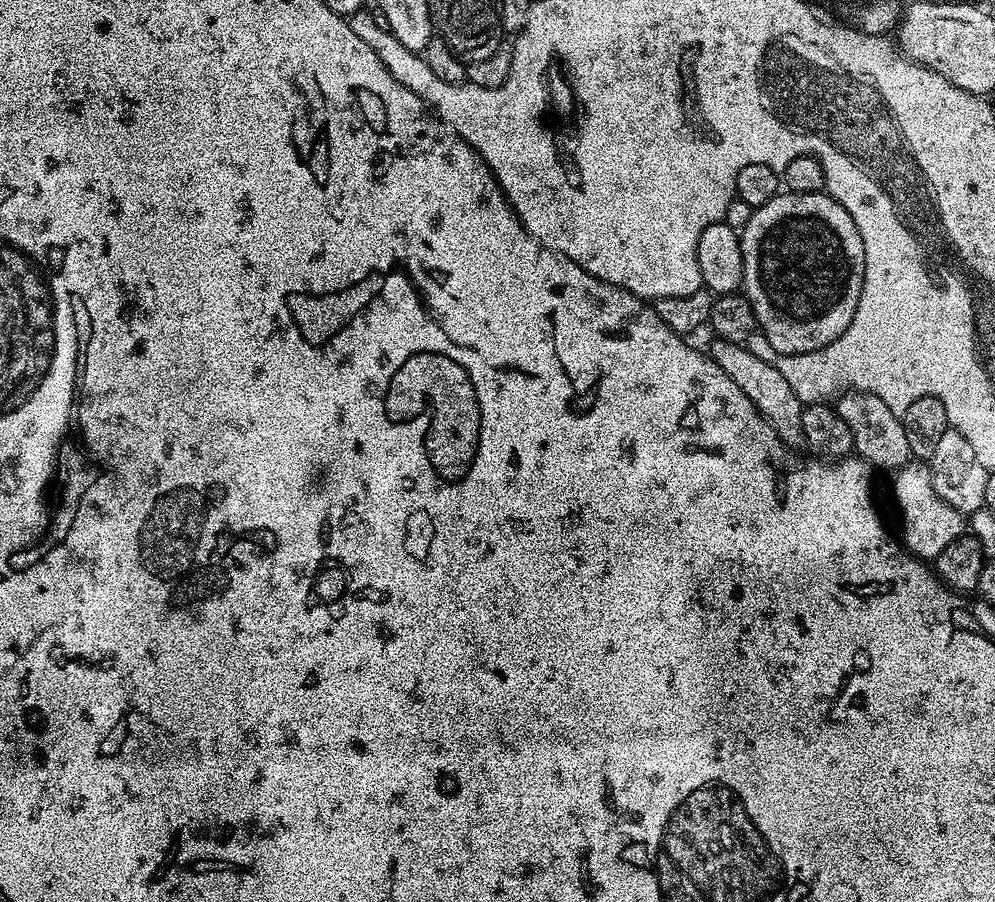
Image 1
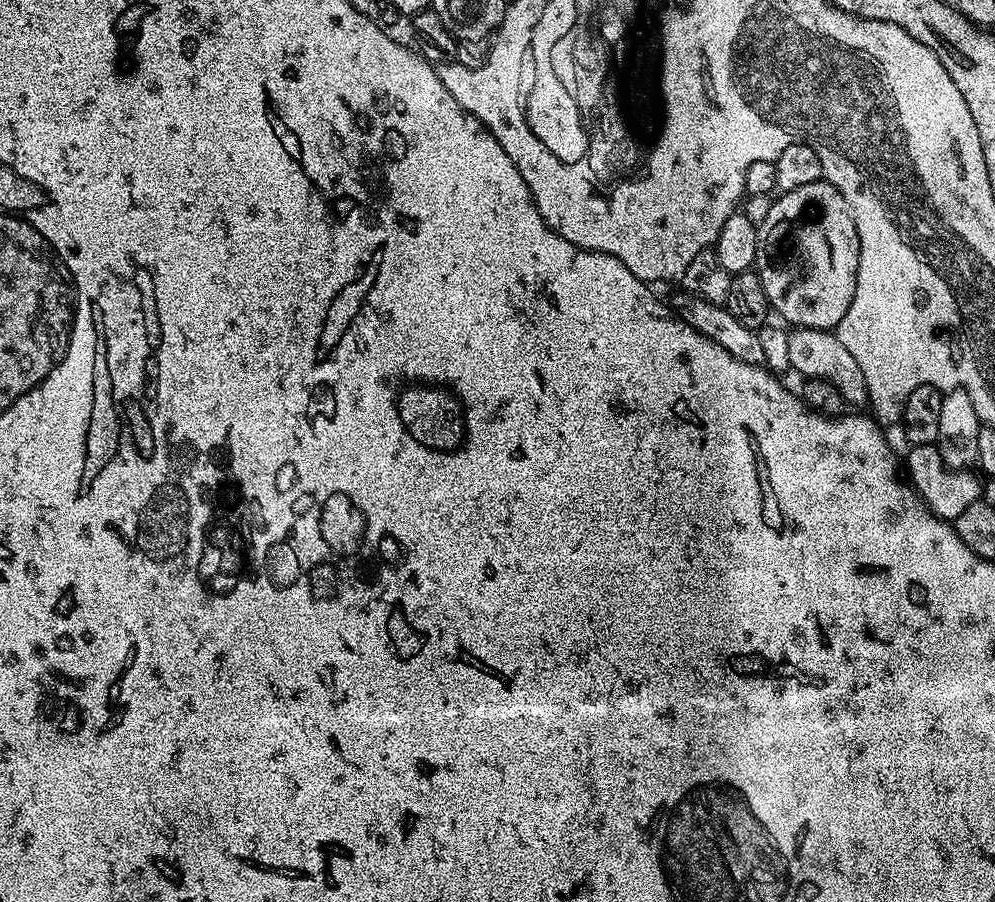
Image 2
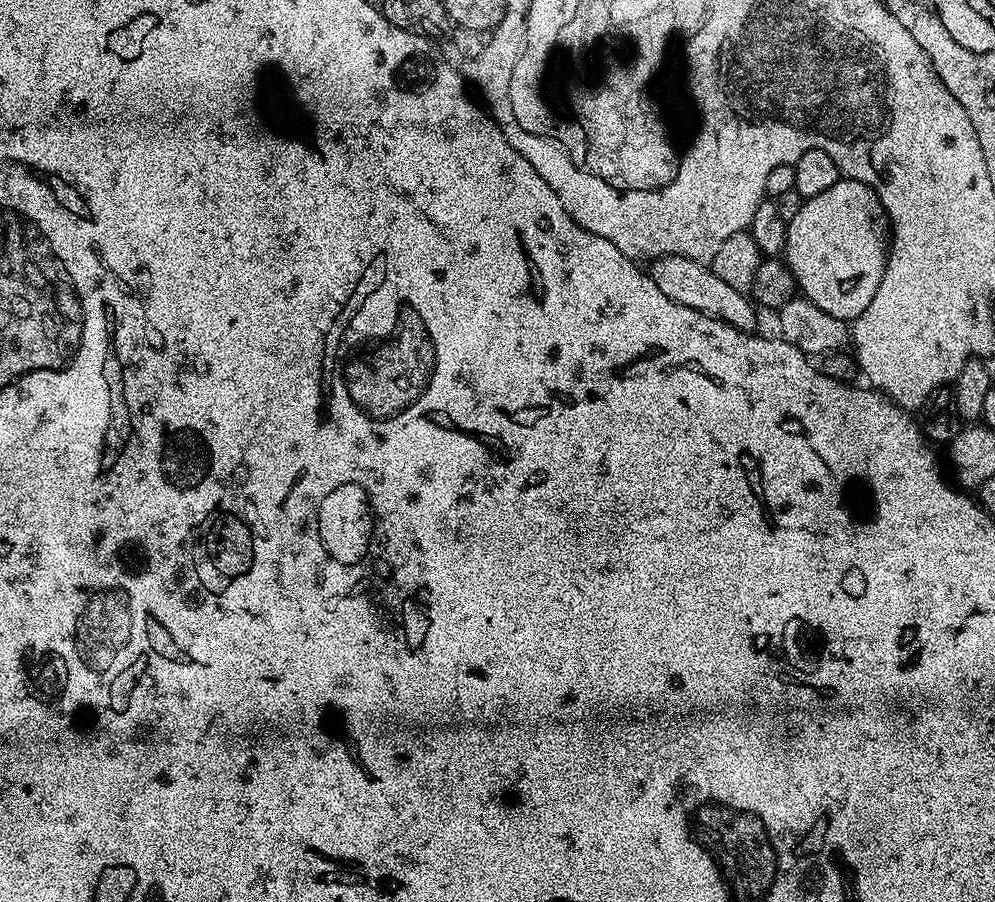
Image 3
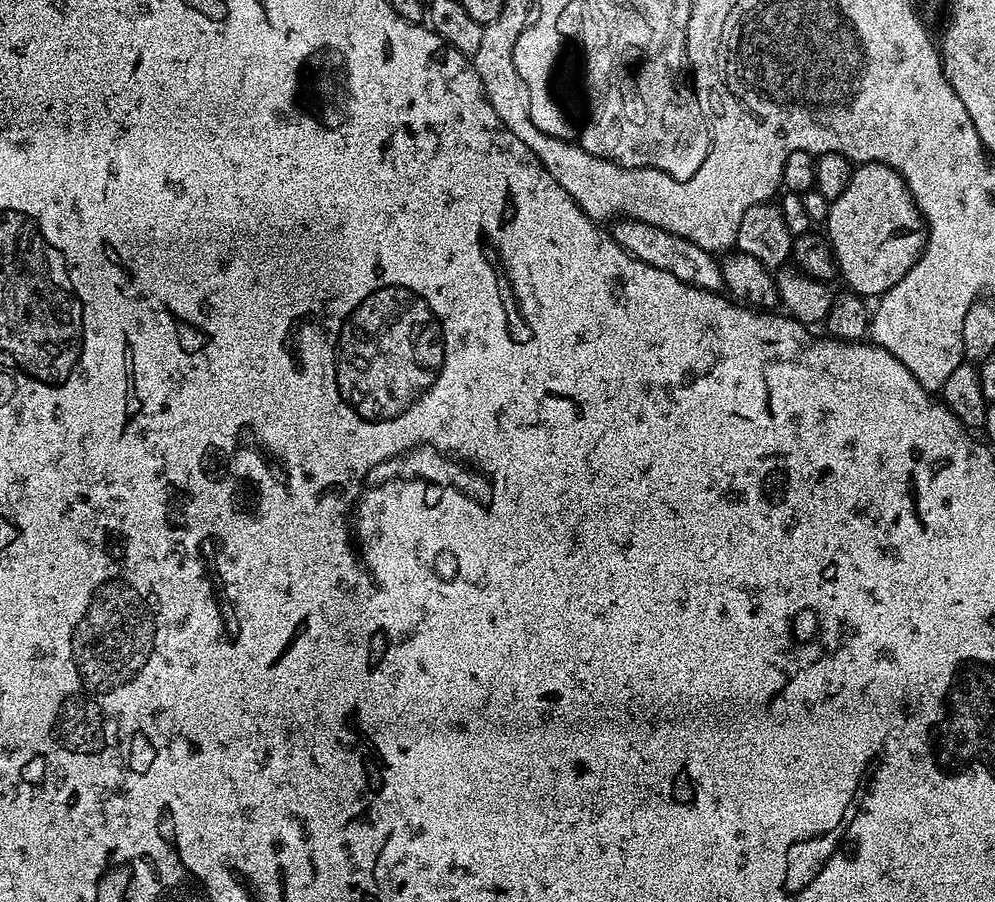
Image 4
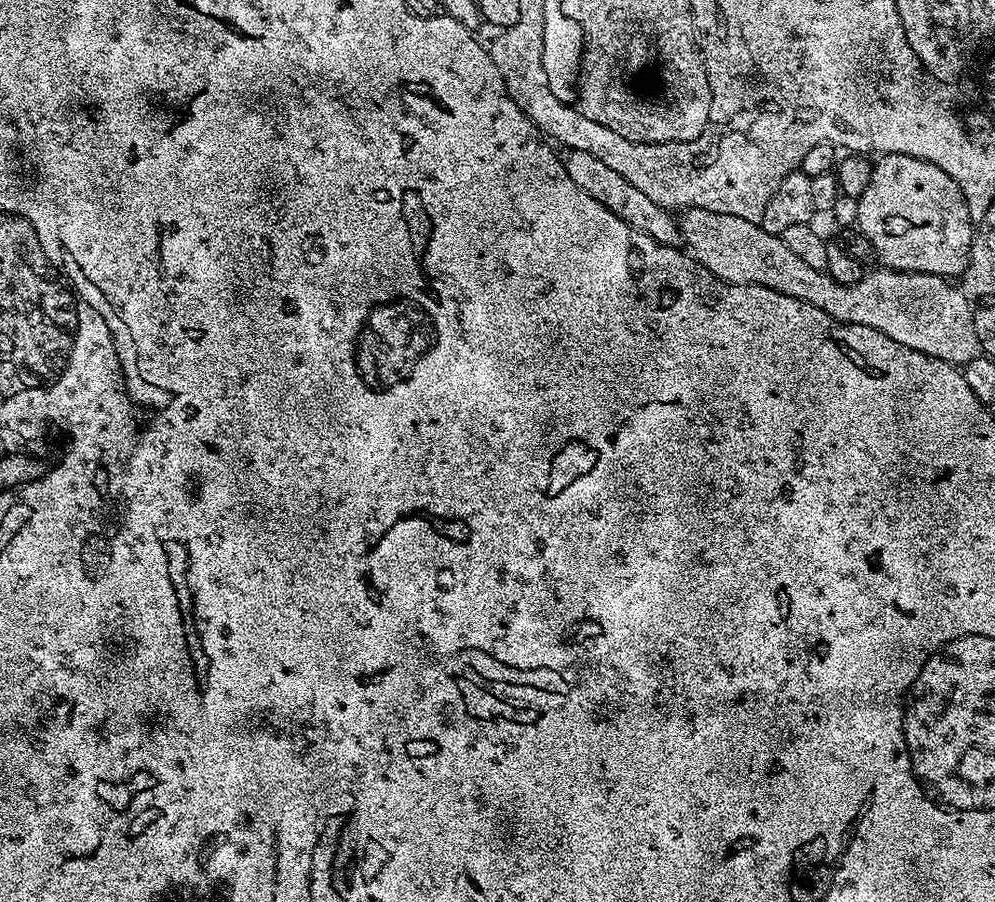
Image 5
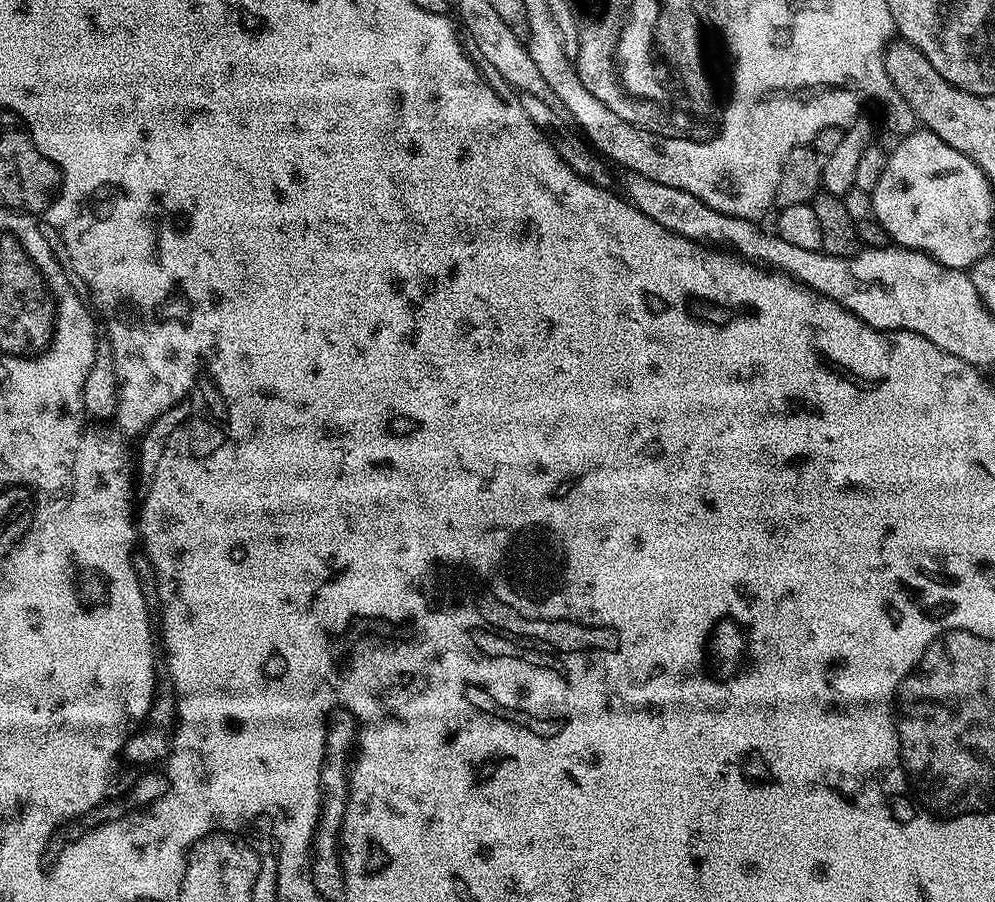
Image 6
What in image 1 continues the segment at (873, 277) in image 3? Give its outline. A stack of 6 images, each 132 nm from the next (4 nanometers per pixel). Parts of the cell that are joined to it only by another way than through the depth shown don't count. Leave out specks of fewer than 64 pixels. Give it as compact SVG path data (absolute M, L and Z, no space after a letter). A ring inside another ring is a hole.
M789 190L781 191L770 202L763 204L761 208L753 208L752 216L746 222L746 226L739 233L742 262L744 263L744 274L742 292L749 300L756 316L756 323L759 331L764 333L765 338L784 356L797 356L813 352L819 348L824 348L834 338L838 338L850 326L850 318L854 318L854 310L858 306L858 298L862 294L864 285L864 247L862 246L862 234L858 234L858 226L854 226L854 218L843 206L840 205L833 196L828 195L827 191L821 190L812 193L796 193Z

